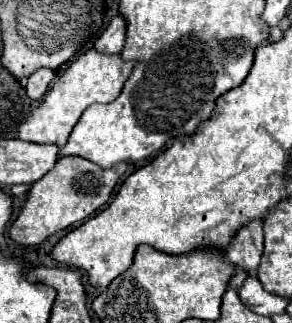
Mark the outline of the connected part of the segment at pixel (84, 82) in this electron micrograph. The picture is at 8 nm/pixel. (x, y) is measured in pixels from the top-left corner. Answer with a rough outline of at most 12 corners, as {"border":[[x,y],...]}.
{"border":[[87,50],[53,82],[17,136],[67,138],[95,102],[113,102],[133,70]]}

